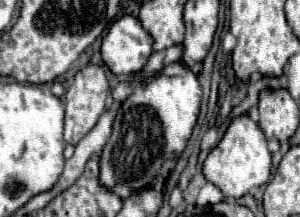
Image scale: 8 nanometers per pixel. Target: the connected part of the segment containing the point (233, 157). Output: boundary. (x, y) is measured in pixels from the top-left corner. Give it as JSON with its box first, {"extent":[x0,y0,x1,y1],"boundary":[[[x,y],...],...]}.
{"extent":[203,116,271,198],"boundary":[[[249,116],[235,118],[229,124],[223,140],[211,150],[211,154],[203,162],[203,174],[223,192],[225,198],[241,198],[253,188],[265,184],[271,174],[271,152],[267,150],[267,140],[261,128]]]}

